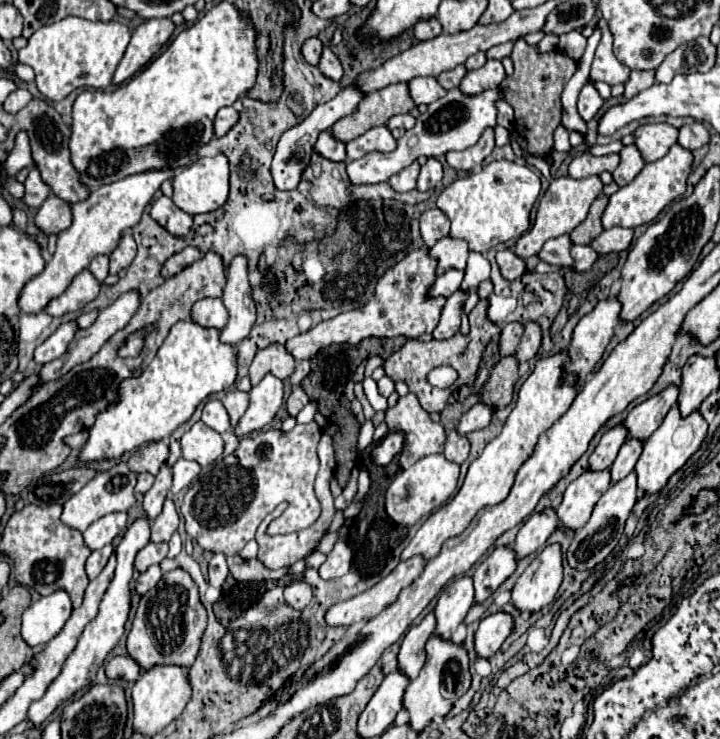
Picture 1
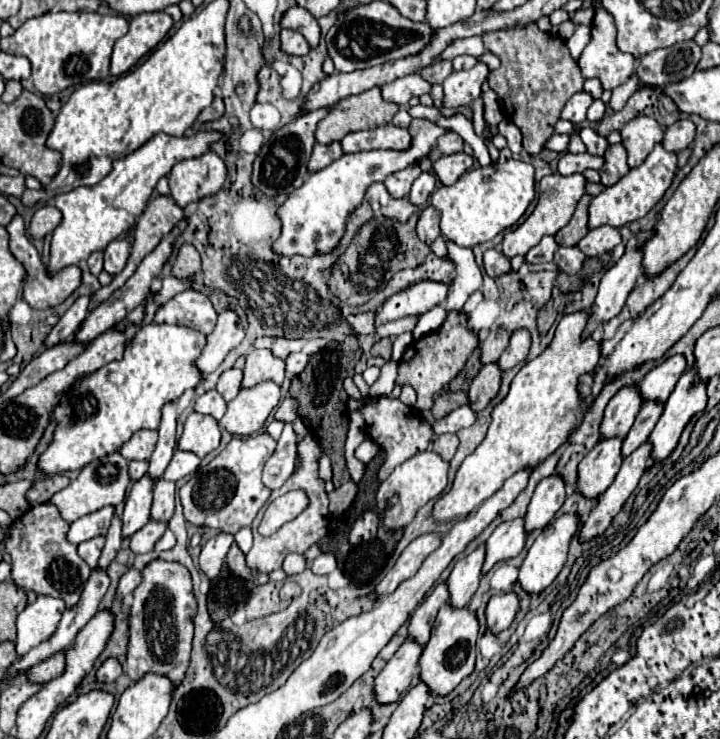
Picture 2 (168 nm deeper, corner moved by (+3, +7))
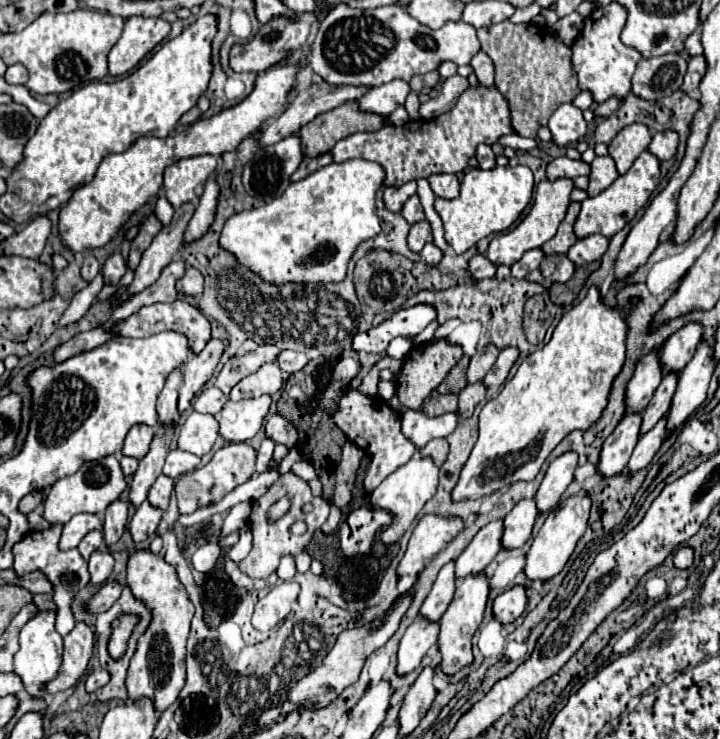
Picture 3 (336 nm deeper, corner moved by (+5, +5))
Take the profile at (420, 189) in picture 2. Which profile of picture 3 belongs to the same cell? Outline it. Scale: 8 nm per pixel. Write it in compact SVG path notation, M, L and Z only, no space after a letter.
M412 195L412 197L404 203L402 217L404 217L410 225L414 225L414 223L418 223L418 221L424 219L424 211L422 211L422 205L420 205L418 195Z

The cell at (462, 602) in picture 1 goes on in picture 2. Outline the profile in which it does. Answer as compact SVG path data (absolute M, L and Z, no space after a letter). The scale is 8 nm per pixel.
M484 545L478 547L476 551L472 551L468 557L462 557L456 561L456 565L450 571L448 577L448 591L450 591L450 599L448 605L452 609L462 609L470 603L472 595L478 589L480 583L480 569L484 563Z

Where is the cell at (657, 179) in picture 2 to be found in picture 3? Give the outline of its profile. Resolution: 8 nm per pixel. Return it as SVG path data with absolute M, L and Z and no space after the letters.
M648 151L640 153L638 159L632 163L630 171L626 175L620 175L608 189L604 189L600 195L596 197L588 197L582 201L582 211L574 223L574 233L578 239L584 239L588 235L600 233L604 237L612 237L616 235L634 215L638 209L642 209L648 199L652 197L656 185L660 179L660 161L654 159L654 155L650 155Z

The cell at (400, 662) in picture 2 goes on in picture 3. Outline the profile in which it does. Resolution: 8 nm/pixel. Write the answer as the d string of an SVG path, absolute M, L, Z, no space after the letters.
M422 615L416 617L416 621L406 629L404 637L400 639L398 675L406 675L420 665L426 651L438 641L438 631L440 623L430 621Z

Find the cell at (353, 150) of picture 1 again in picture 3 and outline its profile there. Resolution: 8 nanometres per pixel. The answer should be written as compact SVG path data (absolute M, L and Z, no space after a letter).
M482 83L470 85L456 101L456 105L430 121L416 121L410 125L390 125L386 123L380 131L374 133L354 133L346 139L340 139L332 147L332 157L336 163L348 161L348 159L366 159L376 161L384 167L384 185L400 187L408 181L428 179L430 175L440 173L460 173L468 167L470 157L476 153L476 147L480 143L492 145L502 135L514 133L510 123L510 107L506 97L492 87L484 87Z

